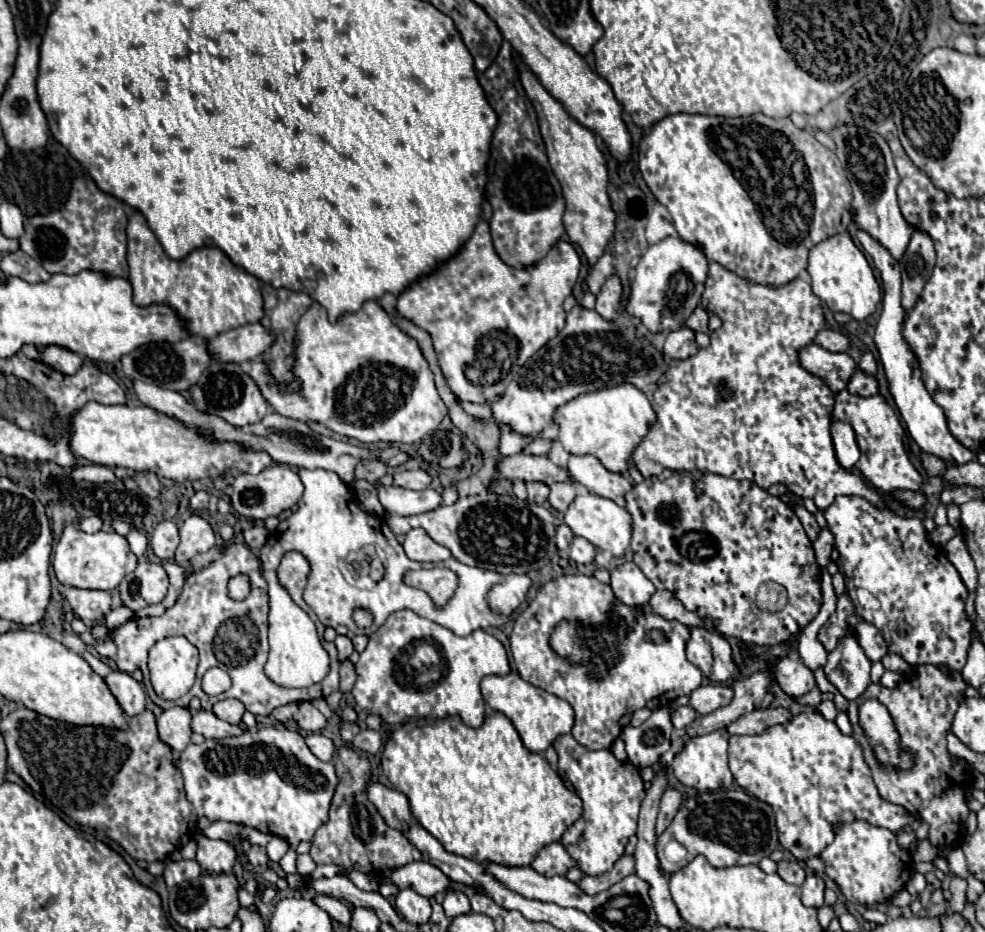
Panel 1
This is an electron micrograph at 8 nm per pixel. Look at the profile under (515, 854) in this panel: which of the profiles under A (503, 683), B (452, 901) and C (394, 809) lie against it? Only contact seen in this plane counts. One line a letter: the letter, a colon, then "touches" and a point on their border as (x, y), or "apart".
A: touches (517, 731)
B: apart
C: touches (408, 800)

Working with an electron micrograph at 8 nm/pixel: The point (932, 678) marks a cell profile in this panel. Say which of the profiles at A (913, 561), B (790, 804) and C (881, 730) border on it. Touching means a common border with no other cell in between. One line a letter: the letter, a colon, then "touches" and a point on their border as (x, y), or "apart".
A: touches (927, 664)
B: touches (875, 783)
C: touches (896, 731)

